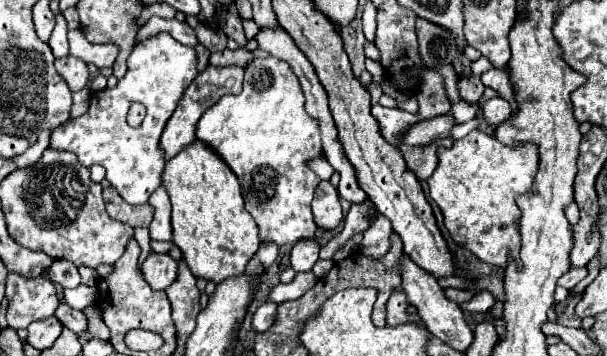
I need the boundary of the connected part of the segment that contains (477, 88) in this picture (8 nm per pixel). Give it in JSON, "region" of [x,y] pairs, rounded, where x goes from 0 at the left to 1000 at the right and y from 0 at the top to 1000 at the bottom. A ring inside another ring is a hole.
{"region":[[[761,216],[755,228],[755,261],[761,261],[761,284],[771,289],[787,289],[797,261],[797,239],[791,216]]]}

